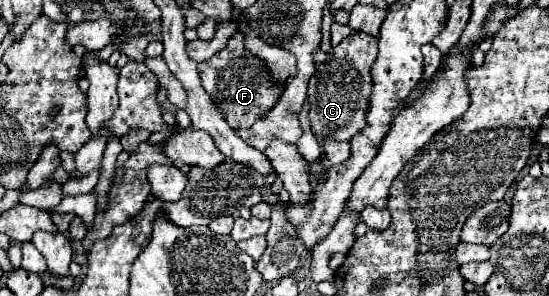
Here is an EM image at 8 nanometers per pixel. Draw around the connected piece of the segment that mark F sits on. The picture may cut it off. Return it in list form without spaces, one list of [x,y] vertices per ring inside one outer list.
[[[237,31],[229,39],[225,49],[215,53],[211,59],[199,63],[199,77],[203,89],[209,93],[209,97],[221,109],[233,129],[253,125],[253,121],[257,121],[263,111],[269,111],[277,103],[277,97],[281,93],[279,89],[271,87],[267,67],[261,59],[253,57],[253,53],[243,47],[243,41],[245,37],[241,37],[241,33]]]

